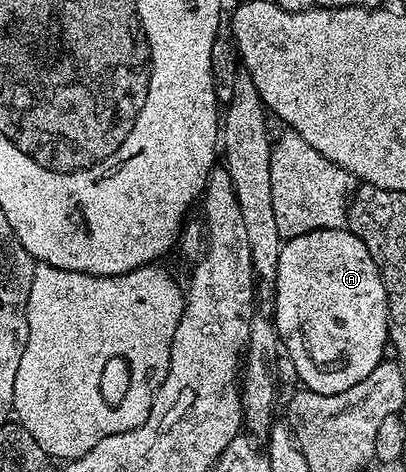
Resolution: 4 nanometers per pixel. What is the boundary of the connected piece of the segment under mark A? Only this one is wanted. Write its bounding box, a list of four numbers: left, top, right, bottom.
[272,228,389,395]

